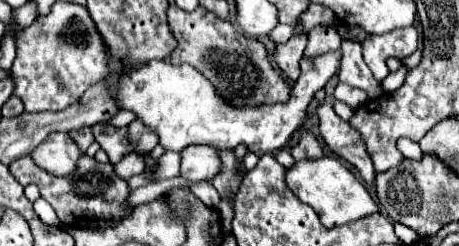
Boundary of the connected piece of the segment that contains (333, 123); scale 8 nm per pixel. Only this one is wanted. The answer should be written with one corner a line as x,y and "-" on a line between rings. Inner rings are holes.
320,104
318,106
320,116
320,134
328,148
336,152
340,158
348,160
352,166
358,168
360,176
372,184
374,182
374,164
366,150
364,140
360,138
360,132
350,126
350,122
344,122
332,108
332,104

